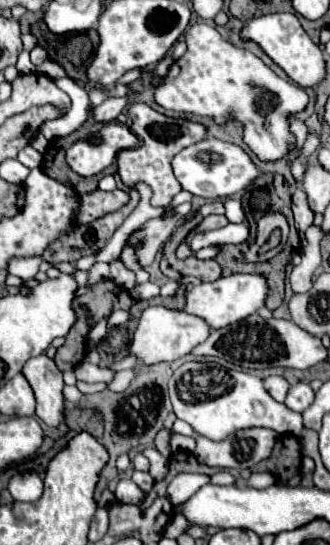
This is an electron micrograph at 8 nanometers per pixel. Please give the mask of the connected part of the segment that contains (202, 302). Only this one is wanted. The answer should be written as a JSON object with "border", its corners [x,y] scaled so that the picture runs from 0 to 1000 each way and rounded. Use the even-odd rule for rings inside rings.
{"border":[[[700,503],[700,506],[676,506],[652,517],[585,525],[585,532],[567,539],[567,558],[555,569],[567,576],[615,583],[645,606],[658,606],[658,602],[682,602],[706,591],[724,591],[761,576],[779,576],[779,569],[791,561],[803,561],[809,543],[815,543],[815,525],[809,525],[803,506],[791,506],[791,503]]]}

